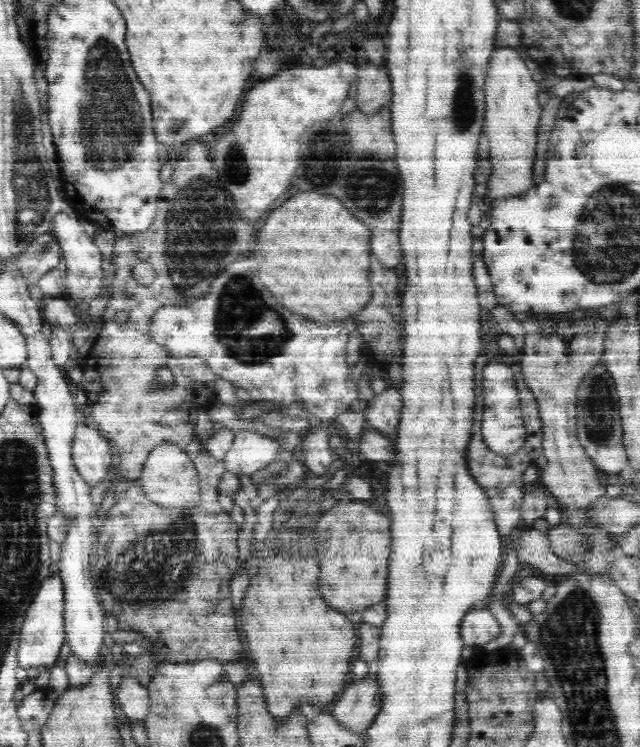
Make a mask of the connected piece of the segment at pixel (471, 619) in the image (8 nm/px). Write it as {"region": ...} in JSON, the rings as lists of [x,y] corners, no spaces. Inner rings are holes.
{"region":[[[478,606],[465,616],[461,631],[465,643],[478,651],[502,634],[502,625],[489,608]]]}

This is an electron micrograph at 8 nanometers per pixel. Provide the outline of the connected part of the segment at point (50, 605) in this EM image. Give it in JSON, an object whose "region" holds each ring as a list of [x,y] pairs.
{"region":[[[51,573],[42,580],[38,586],[38,592],[34,594],[30,606],[26,610],[24,622],[20,630],[20,644],[18,649],[18,660],[20,668],[34,668],[42,666],[53,666],[60,658],[62,646],[67,643],[65,631],[65,600],[66,591],[64,579],[60,573]]]}

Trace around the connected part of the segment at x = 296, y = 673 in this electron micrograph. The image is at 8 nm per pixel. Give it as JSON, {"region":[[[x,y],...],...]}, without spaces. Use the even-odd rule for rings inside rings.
{"region":[[[262,562],[260,572],[250,582],[241,614],[240,630],[246,632],[270,716],[286,720],[302,706],[326,706],[328,710],[351,682],[351,666],[358,657],[357,631],[356,624],[352,626],[342,612],[322,602],[318,594],[318,562]],[[302,692],[304,704],[300,704]]]}

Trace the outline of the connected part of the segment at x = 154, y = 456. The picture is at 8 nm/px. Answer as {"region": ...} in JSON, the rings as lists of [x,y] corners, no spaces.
{"region":[[[158,446],[152,450],[142,469],[140,487],[144,490],[150,502],[163,507],[184,509],[200,506],[203,501],[202,488],[194,463],[185,451],[174,446]]]}

